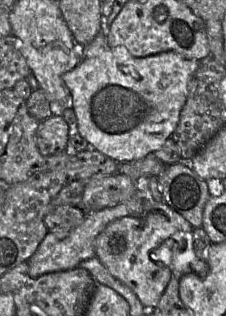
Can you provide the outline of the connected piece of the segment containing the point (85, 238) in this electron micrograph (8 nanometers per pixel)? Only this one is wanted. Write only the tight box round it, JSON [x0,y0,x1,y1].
[27,189,144,278]

